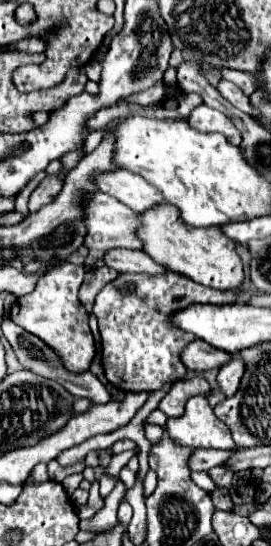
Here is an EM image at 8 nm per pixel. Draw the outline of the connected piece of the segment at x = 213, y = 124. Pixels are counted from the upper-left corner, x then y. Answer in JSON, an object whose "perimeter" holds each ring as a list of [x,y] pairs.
{"perimeter":[[[200,104],[190,112],[188,122],[198,132],[220,132],[226,136],[226,140],[230,140],[232,146],[240,146],[240,140],[242,140],[240,132],[232,124],[232,120],[226,118],[220,110],[214,110],[206,104]]]}

